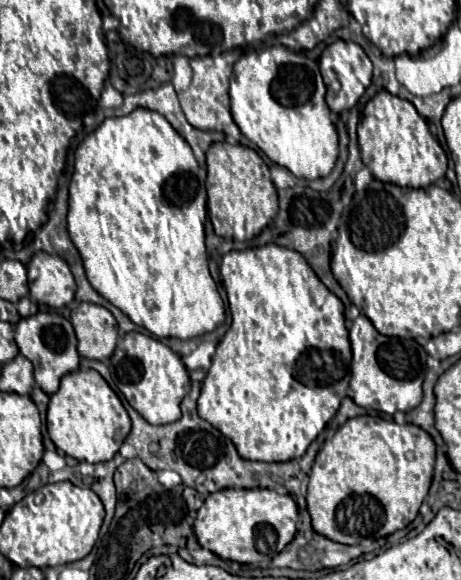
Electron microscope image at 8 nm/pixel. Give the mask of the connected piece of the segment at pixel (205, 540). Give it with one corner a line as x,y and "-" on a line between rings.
226,488
210,493
198,511
194,531
198,543
222,559
238,563
270,561
296,535
298,507
290,495
278,495
274,489

